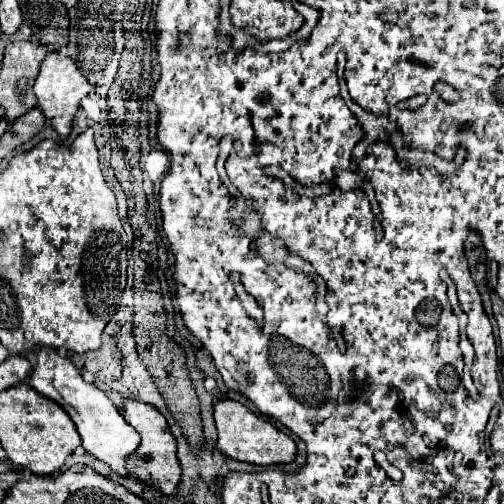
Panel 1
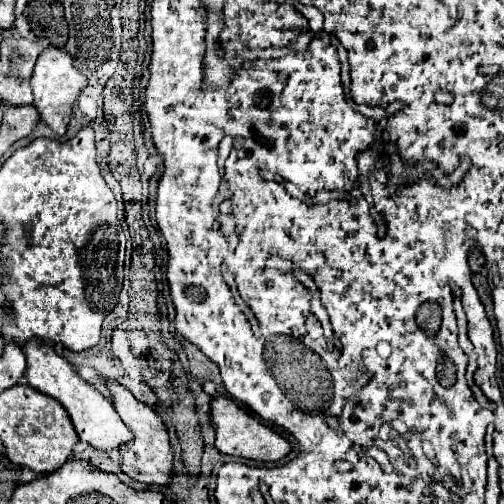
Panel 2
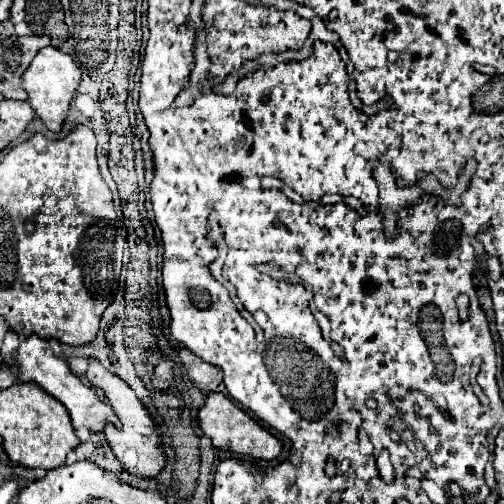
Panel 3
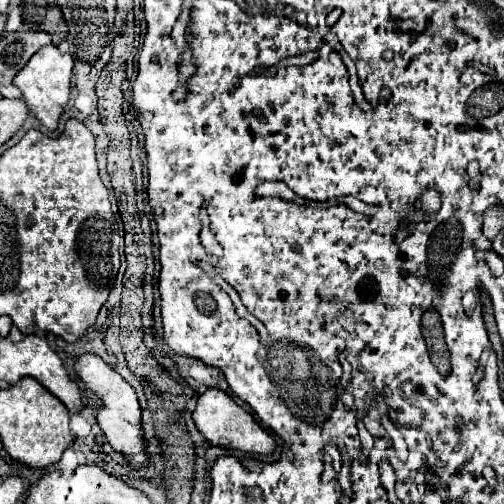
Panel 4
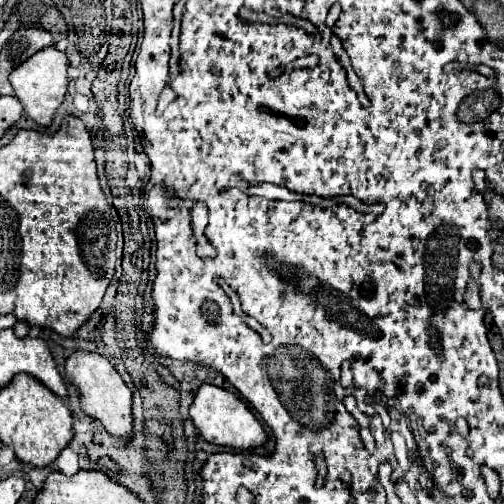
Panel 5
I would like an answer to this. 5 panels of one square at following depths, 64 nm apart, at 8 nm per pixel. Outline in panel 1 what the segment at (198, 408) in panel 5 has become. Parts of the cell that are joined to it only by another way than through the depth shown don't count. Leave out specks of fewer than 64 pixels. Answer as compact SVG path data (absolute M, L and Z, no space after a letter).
M220 400L214 406L214 420L218 428L218 450L228 458L256 464L256 466L270 466L270 464L288 464L296 458L296 444L290 436L280 432L272 426L266 418L252 412L248 406L236 400Z

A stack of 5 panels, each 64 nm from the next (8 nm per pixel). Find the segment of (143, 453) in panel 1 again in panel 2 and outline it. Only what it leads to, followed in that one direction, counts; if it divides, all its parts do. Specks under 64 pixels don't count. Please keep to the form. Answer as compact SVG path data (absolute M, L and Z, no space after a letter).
M108 380L106 382L108 390L114 396L114 408L120 414L120 418L124 420L124 424L134 432L134 440L130 444L126 444L124 448L120 448L118 460L120 460L120 468L124 474L128 474L130 478L144 482L144 484L156 484L156 486L170 486L170 478L172 478L172 460L174 460L174 450L170 446L170 436L168 430L162 422L162 418L148 408L146 404L142 404L140 400L136 400L132 396L132 392L124 390L124 386L120 388L120 384Z

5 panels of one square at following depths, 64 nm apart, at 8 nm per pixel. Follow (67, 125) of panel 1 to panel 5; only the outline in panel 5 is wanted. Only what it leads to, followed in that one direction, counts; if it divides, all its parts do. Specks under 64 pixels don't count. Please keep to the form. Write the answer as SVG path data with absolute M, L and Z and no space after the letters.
M48 46L30 56L26 62L20 64L20 68L14 68L14 72L10 74L10 84L14 86L16 98L22 102L26 114L34 118L40 126L50 126L54 122L54 114L60 108L68 90L66 70L68 70L66 54L56 50L54 46Z

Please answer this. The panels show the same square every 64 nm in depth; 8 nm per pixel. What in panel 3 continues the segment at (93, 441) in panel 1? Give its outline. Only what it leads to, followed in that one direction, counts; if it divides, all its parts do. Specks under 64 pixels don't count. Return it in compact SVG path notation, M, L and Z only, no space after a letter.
M36 334L28 336L26 340L22 340L22 344L20 344L18 352L16 352L16 364L20 366L18 380L20 380L20 382L34 382L34 384L38 384L44 392L48 392L50 396L54 396L56 400L60 400L60 402L66 406L66 410L68 410L68 414L70 414L72 424L74 424L76 430L78 430L78 428L86 428L86 430L90 430L90 432L104 434L104 428L106 428L108 424L120 428L120 420L118 420L118 416L112 412L110 404L106 404L104 400L100 400L94 388L84 386L82 380L80 380L76 374L72 374L72 370L68 368L66 360L64 360L64 358L58 358L58 356L52 352L48 340L38 338Z

